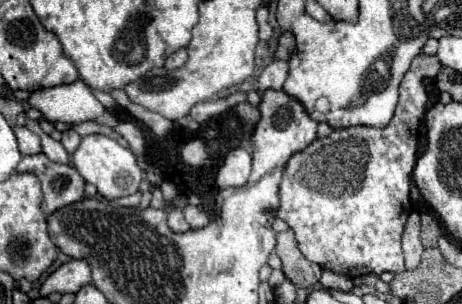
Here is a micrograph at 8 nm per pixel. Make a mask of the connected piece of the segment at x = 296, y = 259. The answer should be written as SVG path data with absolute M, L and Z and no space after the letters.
M286 230L276 236L276 254L282 260L282 272L296 288L310 288L320 280L320 266L302 256L296 246L294 232Z

